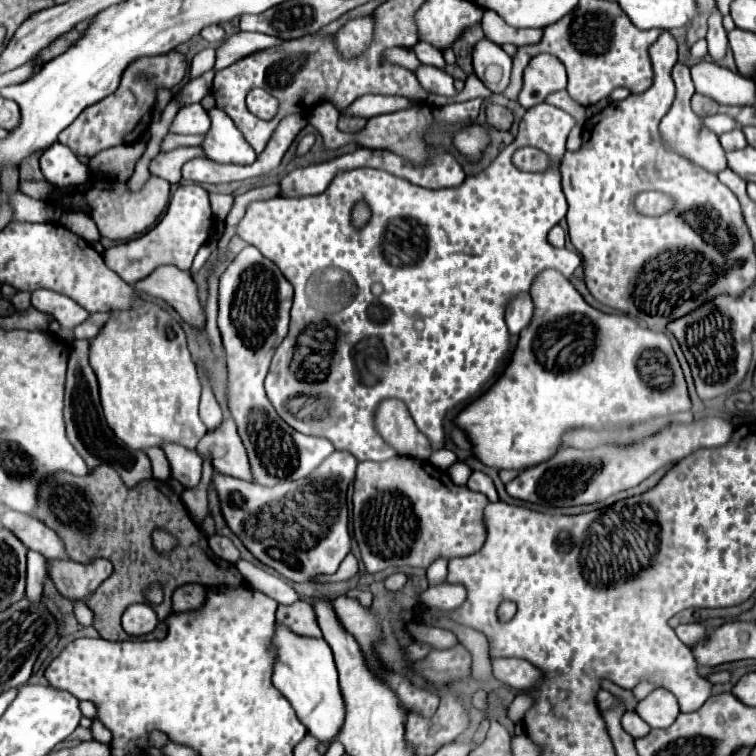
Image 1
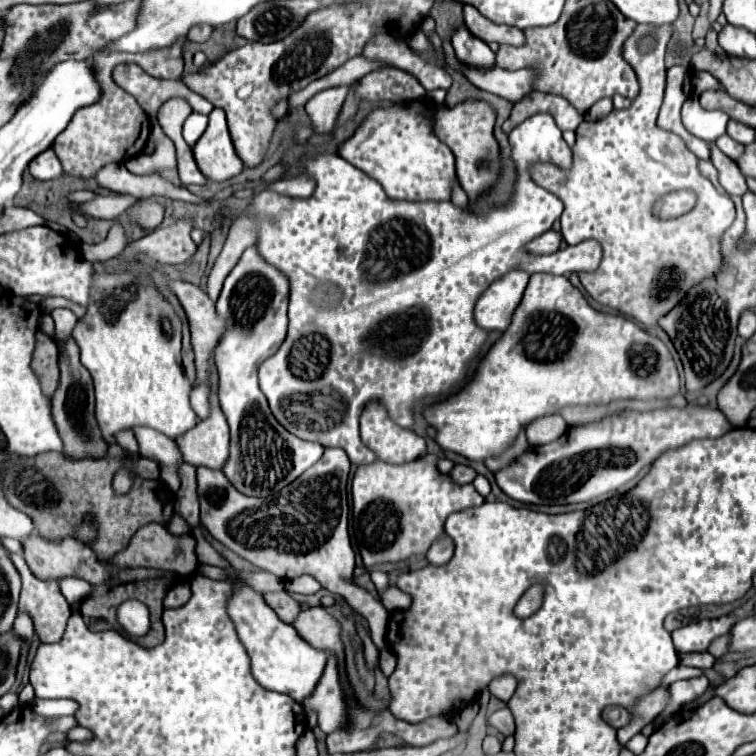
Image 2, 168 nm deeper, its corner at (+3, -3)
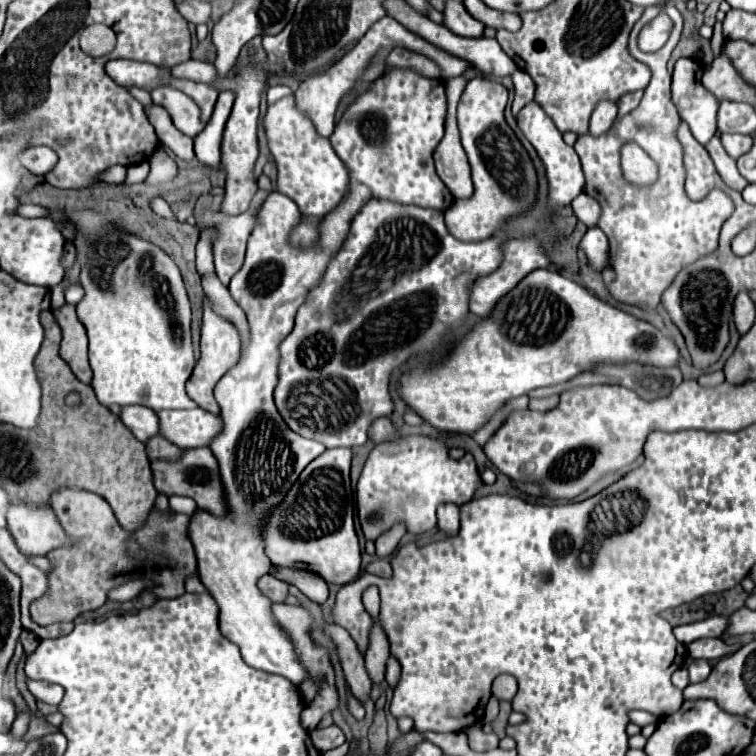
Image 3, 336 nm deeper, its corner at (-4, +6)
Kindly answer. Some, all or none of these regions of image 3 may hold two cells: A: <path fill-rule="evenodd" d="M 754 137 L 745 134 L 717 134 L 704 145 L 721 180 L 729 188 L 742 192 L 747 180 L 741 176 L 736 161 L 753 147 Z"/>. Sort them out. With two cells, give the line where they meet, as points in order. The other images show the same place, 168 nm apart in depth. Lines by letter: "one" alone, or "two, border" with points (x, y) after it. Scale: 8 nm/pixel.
A: two, border (719, 134), (719, 141), (722, 147), (736, 160)

